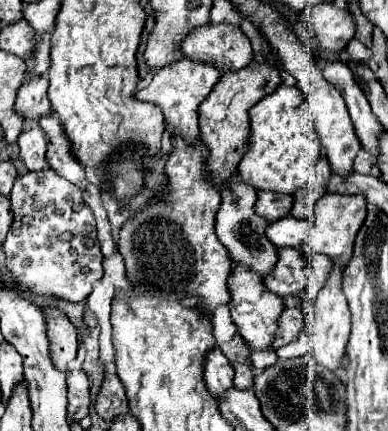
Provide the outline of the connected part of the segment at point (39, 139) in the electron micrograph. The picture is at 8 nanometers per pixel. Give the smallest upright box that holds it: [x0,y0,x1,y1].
[19,127,49,171]

